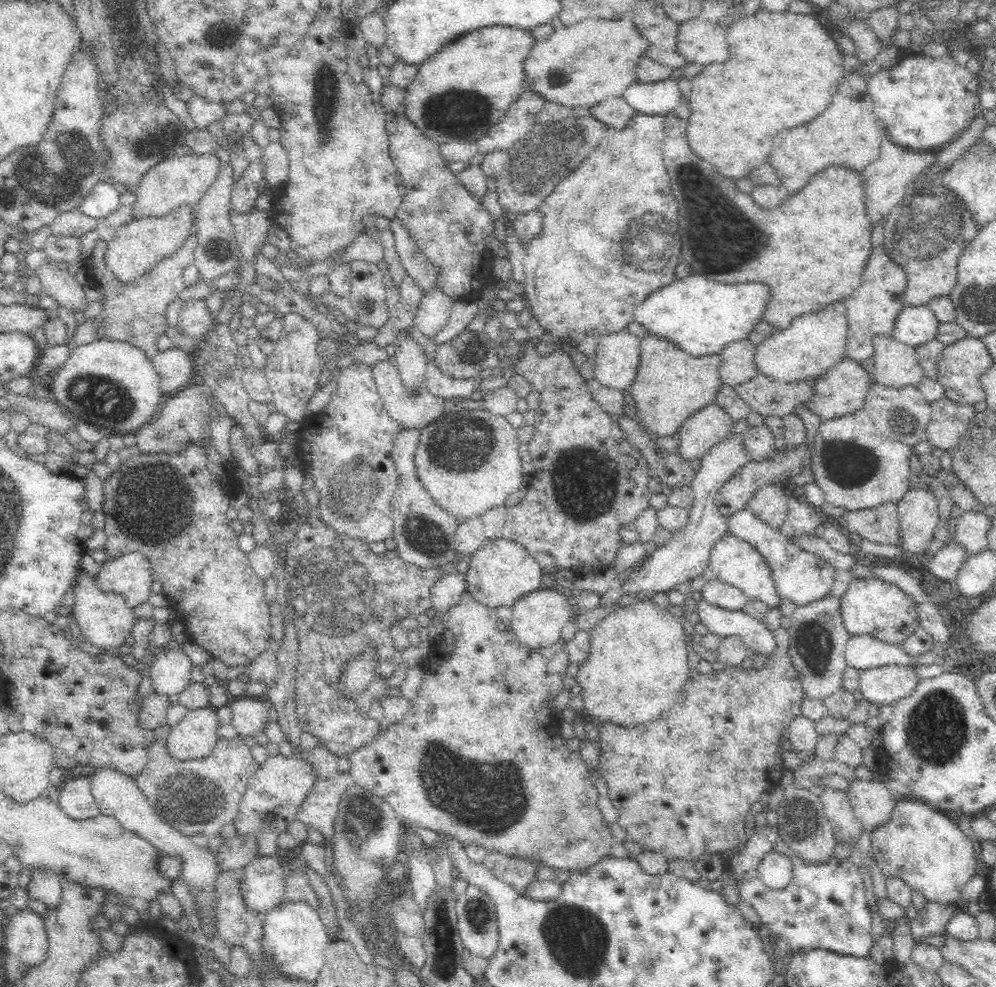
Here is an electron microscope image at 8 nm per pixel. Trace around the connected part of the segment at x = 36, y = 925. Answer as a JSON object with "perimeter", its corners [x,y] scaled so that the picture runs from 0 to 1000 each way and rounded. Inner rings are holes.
{"perimeter":[[[26,920],[5,931],[3,963],[16,969],[21,979],[40,977],[48,965],[48,950],[41,927]]]}

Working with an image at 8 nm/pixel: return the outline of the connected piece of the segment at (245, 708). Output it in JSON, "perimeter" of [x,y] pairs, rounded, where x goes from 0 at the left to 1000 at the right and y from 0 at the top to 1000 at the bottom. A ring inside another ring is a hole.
{"perimeter":[[[239,705],[233,708],[231,714],[235,720],[233,734],[240,746],[255,746],[271,730],[269,718],[273,713],[266,706]]]}

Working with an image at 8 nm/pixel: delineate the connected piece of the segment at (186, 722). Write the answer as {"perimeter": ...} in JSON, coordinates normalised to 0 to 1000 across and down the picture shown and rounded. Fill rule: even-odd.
{"perimeter":[[[206,715],[189,721],[180,729],[171,736],[170,745],[167,748],[170,760],[174,766],[181,769],[207,768],[214,764],[217,755],[220,752],[221,744],[219,738],[223,736],[219,718]]]}

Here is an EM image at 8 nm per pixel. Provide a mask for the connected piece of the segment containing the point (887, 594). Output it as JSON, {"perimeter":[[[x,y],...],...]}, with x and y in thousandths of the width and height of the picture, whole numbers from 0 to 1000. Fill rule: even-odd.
{"perimeter":[[[857,584],[844,603],[844,622],[853,644],[873,642],[880,648],[896,655],[910,650],[926,632],[923,612],[918,604],[902,596],[900,592],[881,584]]]}

